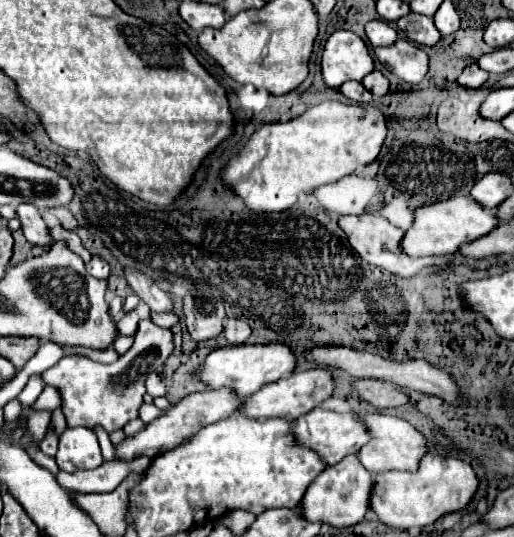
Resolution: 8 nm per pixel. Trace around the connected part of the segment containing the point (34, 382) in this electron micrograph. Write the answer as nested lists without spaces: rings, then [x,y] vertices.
[[[32,376],[32,378],[28,380],[28,384],[24,386],[24,390],[16,396],[16,400],[22,404],[22,408],[32,406],[34,400],[38,398],[38,394],[42,392],[42,388],[44,388],[44,382],[40,380],[40,376]]]

